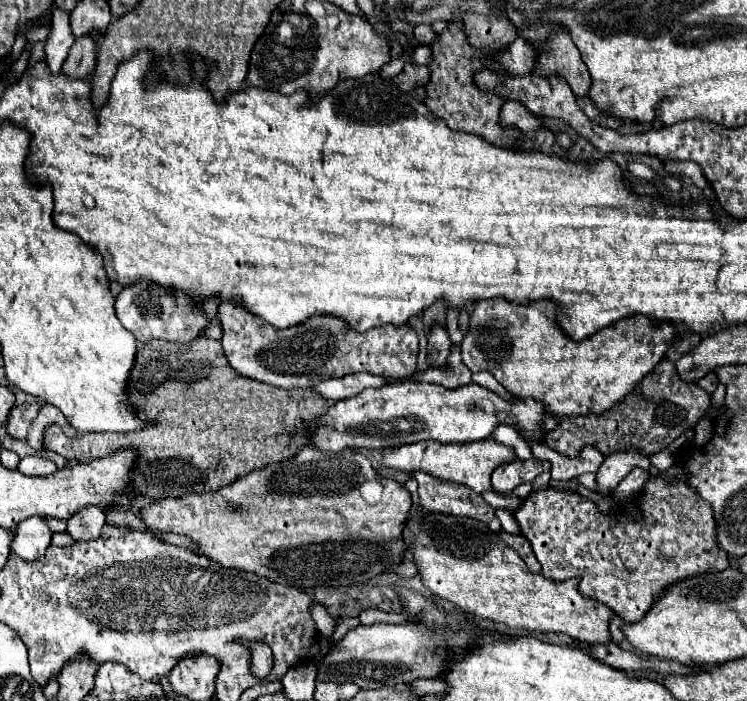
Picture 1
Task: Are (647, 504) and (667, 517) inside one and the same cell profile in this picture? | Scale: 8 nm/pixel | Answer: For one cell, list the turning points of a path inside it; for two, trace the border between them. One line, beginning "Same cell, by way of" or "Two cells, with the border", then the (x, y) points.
Same cell, by way of (664, 505)

